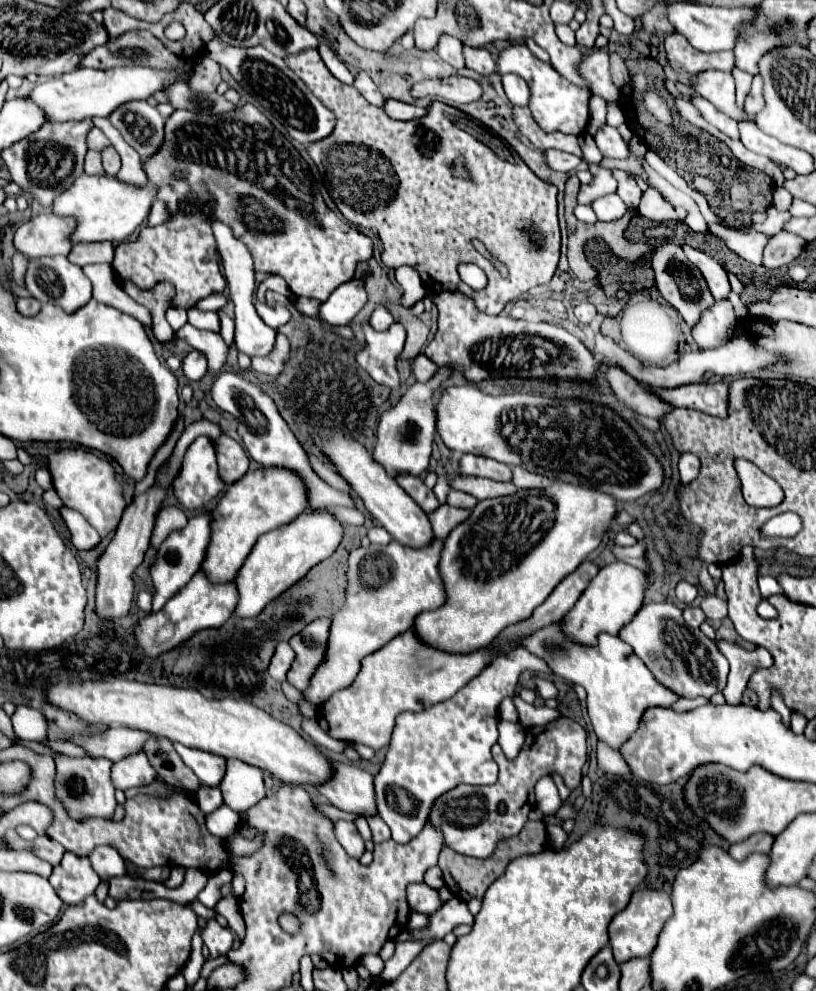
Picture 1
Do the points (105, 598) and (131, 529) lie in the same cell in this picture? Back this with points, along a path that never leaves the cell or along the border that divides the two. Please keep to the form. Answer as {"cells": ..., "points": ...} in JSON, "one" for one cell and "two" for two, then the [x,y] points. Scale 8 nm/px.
{"cells":"one","points":[[119,564]]}

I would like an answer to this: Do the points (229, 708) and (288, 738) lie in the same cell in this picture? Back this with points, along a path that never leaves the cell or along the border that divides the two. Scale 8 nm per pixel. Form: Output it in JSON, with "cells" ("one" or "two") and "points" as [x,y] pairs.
{"cells":"one","points":[[231,709]]}

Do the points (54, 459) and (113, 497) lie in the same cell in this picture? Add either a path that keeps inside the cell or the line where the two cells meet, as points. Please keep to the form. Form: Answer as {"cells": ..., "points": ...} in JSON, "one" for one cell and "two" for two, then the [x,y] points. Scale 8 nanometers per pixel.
{"cells":"one","points":[[105,494]]}

